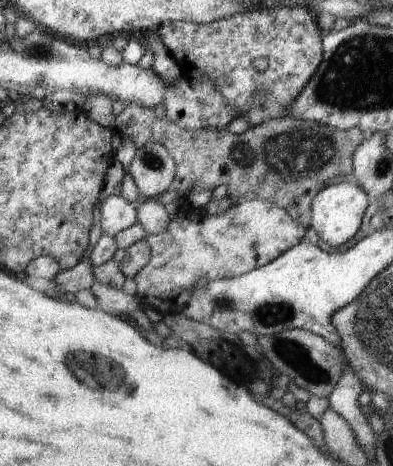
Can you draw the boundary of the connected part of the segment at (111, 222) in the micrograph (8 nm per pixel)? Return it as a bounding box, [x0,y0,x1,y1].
[101,195,138,237]

